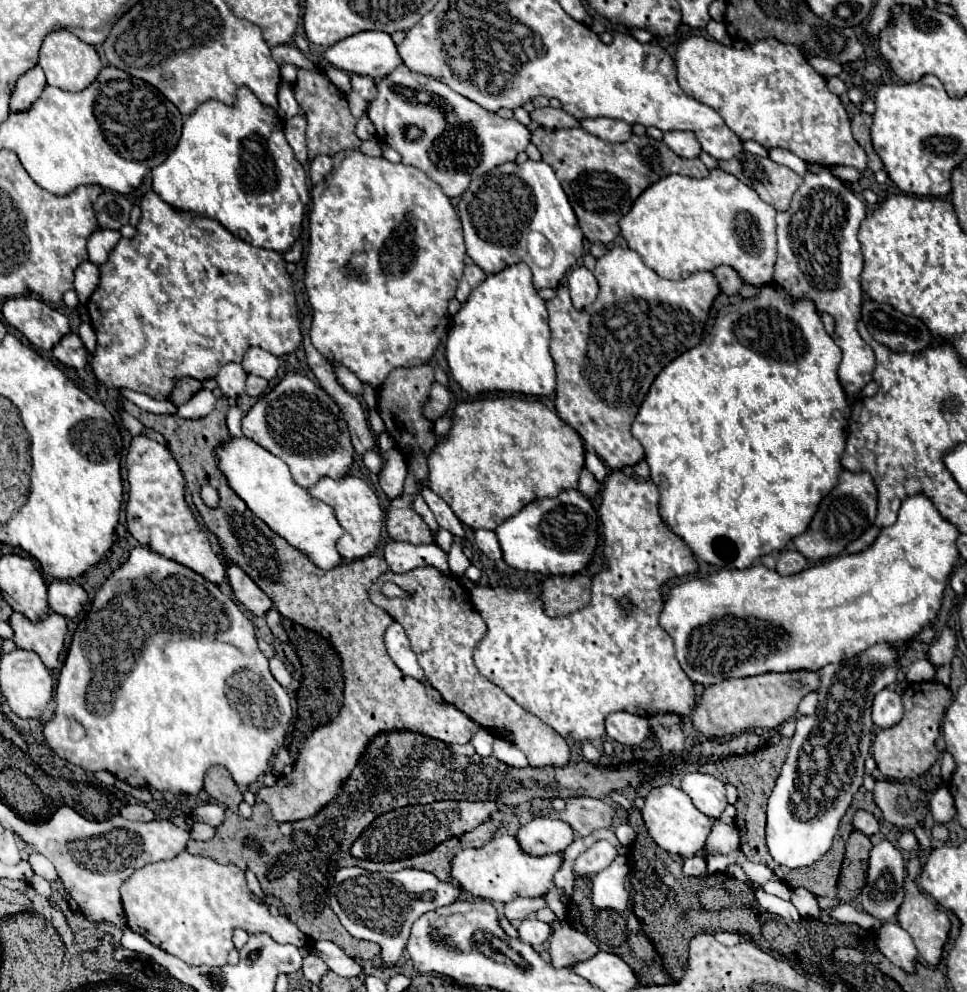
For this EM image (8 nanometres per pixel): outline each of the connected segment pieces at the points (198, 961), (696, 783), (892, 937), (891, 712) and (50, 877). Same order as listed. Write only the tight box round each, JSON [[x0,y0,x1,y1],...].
[[121,851,307,967],[681,771,727,819],[877,923,917,973],[873,689,903,729],[29,853,57,883]]

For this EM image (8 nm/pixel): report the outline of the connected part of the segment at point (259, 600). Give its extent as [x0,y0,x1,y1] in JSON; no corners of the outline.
[227,565,273,615]

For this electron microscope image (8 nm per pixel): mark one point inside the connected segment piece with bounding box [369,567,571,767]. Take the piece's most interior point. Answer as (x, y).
(443, 626)

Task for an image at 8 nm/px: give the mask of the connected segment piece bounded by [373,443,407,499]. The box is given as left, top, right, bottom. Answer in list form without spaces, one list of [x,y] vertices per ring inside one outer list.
[[[377,443],[373,445],[373,451],[379,453],[381,459],[383,459],[383,467],[379,471],[381,489],[385,491],[385,495],[389,499],[399,497],[403,493],[403,481],[405,481],[405,475],[407,475],[407,465],[405,465],[403,455],[397,449],[389,449],[389,451],[383,453],[377,447]]]

